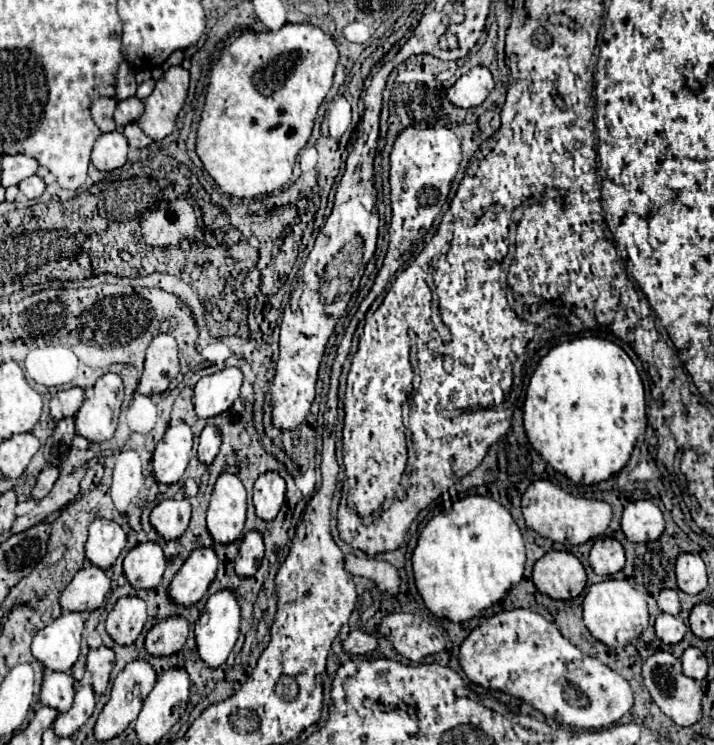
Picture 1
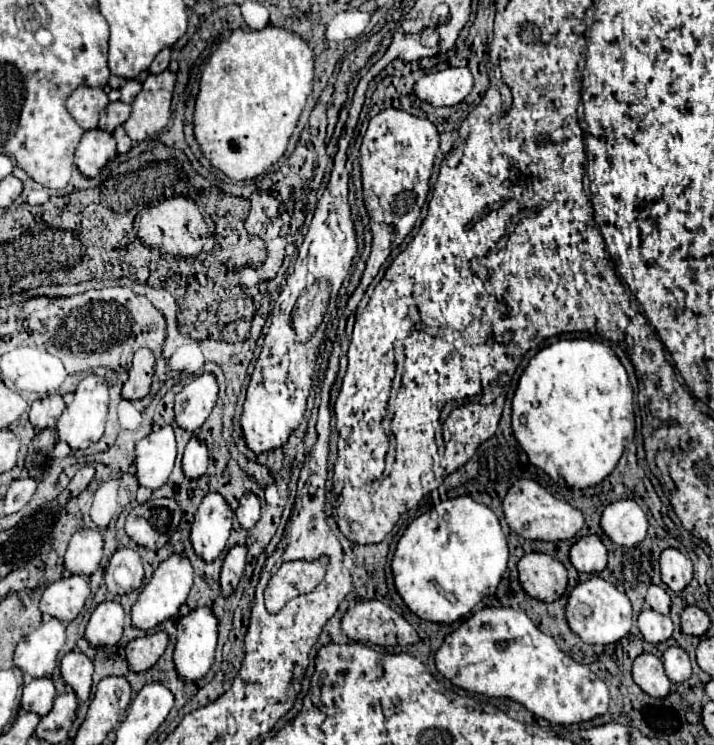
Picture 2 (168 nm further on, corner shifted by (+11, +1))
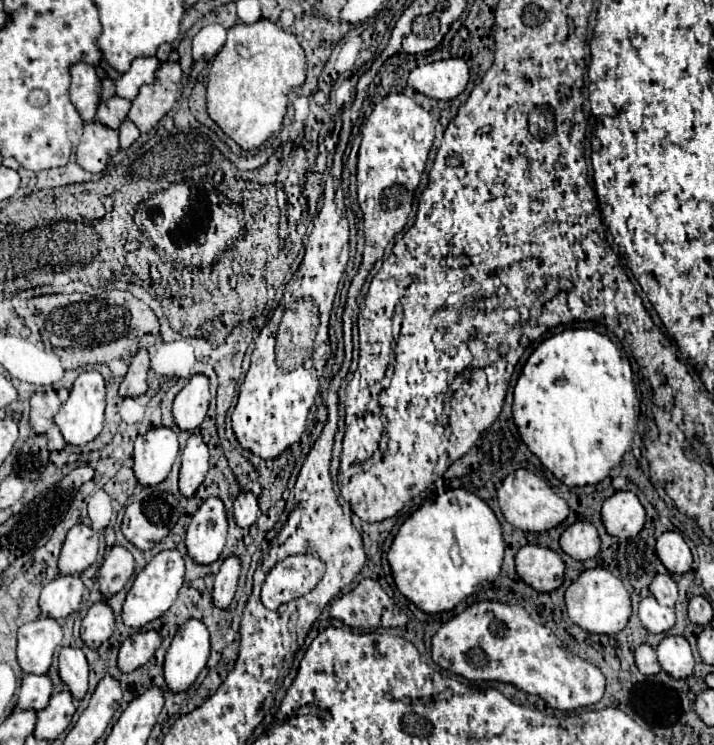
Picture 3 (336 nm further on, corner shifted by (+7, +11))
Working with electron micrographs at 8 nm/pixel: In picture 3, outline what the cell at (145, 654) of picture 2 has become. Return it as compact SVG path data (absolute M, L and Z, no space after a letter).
M155 630L129 636L119 648L119 662L117 662L119 670L121 672L137 670L155 654L159 646L161 646L161 636Z

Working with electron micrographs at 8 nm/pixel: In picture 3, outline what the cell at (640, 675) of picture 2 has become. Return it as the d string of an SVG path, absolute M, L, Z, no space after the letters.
M641 644L635 648L635 664L637 664L639 672L645 676L653 676L653 674L661 672L661 666L657 662L657 654L649 644Z

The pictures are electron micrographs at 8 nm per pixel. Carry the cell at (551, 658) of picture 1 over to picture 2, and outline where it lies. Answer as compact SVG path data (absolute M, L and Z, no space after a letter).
M483 608L475 612L467 622L461 624L459 630L451 632L445 638L445 642L437 650L435 664L437 664L437 670L445 678L449 678L455 686L469 690L469 692L485 694L485 696L515 700L523 704L527 710L531 710L535 716L541 716L547 722L555 722L555 724L589 722L597 716L603 716L611 702L609 686L605 684L605 680L595 676L587 666L563 654L557 648L555 640L543 634L523 610Z

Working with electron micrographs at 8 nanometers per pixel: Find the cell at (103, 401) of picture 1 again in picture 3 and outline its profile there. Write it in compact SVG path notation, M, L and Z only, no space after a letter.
M97 370L81 372L71 388L67 402L61 404L59 414L55 416L55 424L59 426L67 444L83 446L91 442L103 428L103 410L105 410L105 380Z

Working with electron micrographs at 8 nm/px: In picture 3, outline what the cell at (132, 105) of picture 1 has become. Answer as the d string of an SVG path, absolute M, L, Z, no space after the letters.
M113 96L109 98L107 102L99 104L99 110L97 110L97 120L113 130L119 128L119 124L127 118L129 114L129 108L131 108L131 102L125 100L125 98L119 98L119 96Z

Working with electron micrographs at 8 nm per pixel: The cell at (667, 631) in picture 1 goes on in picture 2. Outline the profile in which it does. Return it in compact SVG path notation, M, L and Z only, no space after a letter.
M647 608L639 614L639 620L637 620L637 626L643 634L643 638L651 644L659 644L659 642L665 642L667 638L671 638L671 632L673 632L673 622L669 616L663 616L663 614L657 614L655 610Z

